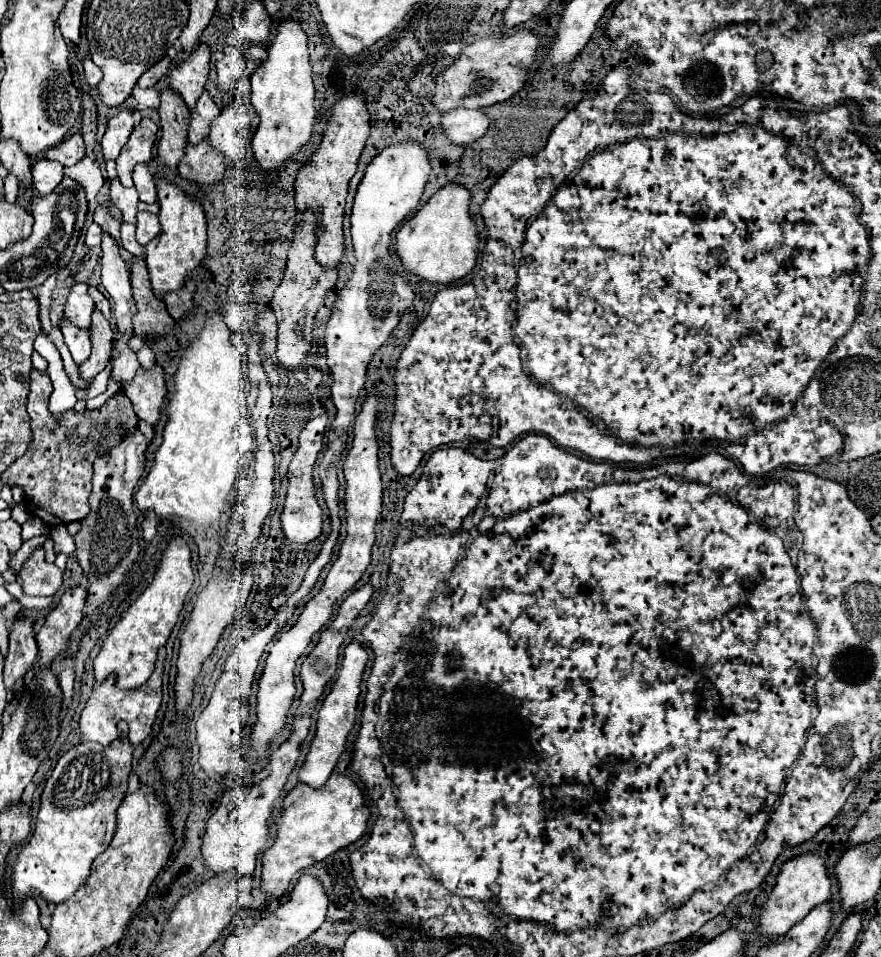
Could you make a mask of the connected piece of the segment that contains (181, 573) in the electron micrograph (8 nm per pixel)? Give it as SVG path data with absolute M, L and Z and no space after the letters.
M175 537L163 555L163 561L159 563L155 579L123 613L121 621L113 627L111 635L105 639L99 655L95 657L93 665L97 683L103 683L107 681L107 677L113 675L117 689L135 689L145 685L145 681L153 673L157 651L167 643L175 623L179 621L179 613L185 605L191 587L193 587L191 553L187 543L181 537Z

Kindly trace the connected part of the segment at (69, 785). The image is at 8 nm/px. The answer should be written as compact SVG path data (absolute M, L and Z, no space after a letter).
M123 733L121 739L115 739L109 747L101 747L99 743L89 743L89 741L87 741L87 743L79 743L79 745L75 745L73 749L69 749L69 751L57 761L57 765L55 765L55 769L53 769L51 777L47 779L45 789L43 789L43 793L41 793L41 809L39 809L37 819L35 819L33 835L31 835L29 841L23 845L23 849L21 849L21 853L19 853L19 859L17 859L17 865L13 867L13 903L15 903L15 907L21 907L23 901L25 901L27 897L31 897L33 893L41 895L47 903L63 903L63 901L67 901L67 897L75 895L81 885L85 885L85 881L87 881L89 875L91 875L91 863L93 863L93 859L95 859L99 853L103 853L103 851L107 849L107 845L111 843L111 839L113 839L113 835L115 835L115 813L117 813L117 809L119 809L119 805L121 805L121 801L123 801L123 797L125 797L125 793L127 793L127 777L129 777L129 773L131 773L131 759L133 759L133 747L131 747L127 735Z

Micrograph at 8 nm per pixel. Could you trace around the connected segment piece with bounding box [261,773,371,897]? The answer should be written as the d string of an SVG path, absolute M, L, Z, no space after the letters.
M333 773L321 789L299 783L283 801L273 847L263 853L261 889L273 897L281 897L299 871L355 843L367 831L369 817L371 811L365 803L363 791L347 773Z

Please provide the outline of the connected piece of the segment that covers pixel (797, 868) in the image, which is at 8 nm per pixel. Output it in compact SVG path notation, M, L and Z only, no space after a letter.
M807 851L807 853L801 853L801 855L785 861L777 875L777 885L761 911L759 929L773 937L787 933L813 907L825 903L831 897L831 887L833 887L833 879L829 877L829 871L827 871L821 851Z

